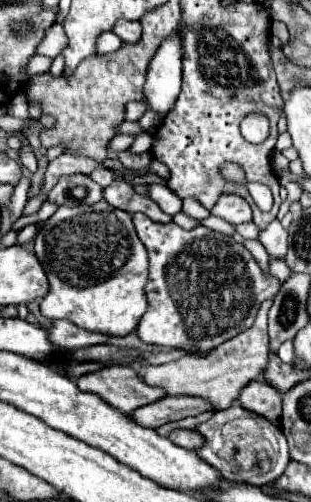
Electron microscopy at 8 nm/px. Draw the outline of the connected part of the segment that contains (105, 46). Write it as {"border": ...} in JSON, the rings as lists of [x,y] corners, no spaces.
{"border":[[[103,32],[103,34],[97,38],[97,54],[115,52],[121,44],[123,44],[123,40],[121,40],[119,36],[115,36],[113,32]]]}

